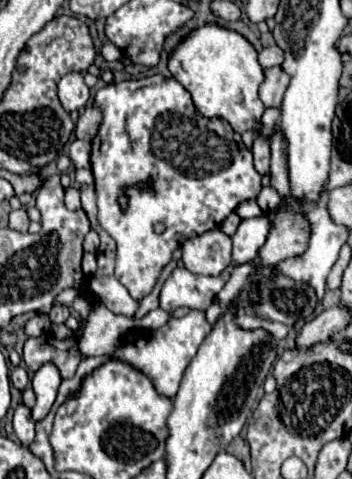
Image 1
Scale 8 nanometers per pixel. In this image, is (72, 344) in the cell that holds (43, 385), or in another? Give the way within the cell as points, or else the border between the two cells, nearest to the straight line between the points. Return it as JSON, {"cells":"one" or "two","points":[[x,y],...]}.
{"cells":"two","points":[[34,372],[38,371],[38,369],[40,369],[42,365],[54,364],[57,367],[57,372],[60,372],[60,377],[62,379]]}

